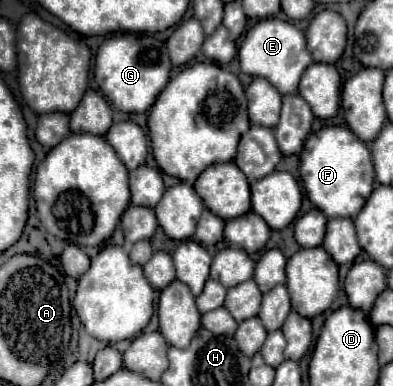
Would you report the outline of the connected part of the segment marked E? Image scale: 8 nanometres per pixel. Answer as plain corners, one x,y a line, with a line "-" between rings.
268,18
268,20
260,20
258,24
254,24
246,32
238,58
240,58
242,72
250,76
266,78
272,86
278,88
280,94
294,94
298,90
300,72
304,72
306,66
314,62
306,50
304,34
294,24
286,20
278,20
278,18

